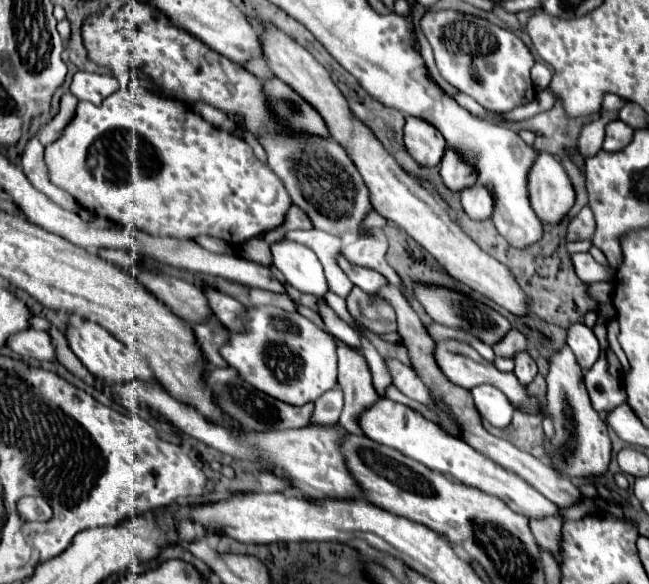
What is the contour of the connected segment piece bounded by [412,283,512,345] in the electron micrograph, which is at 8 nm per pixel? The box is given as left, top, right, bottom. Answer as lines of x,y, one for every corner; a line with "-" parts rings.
412,283
412,291
414,291
414,297
418,299
418,303
424,307
424,311
432,317
434,323
472,333
476,339
480,339
486,345
496,345
512,329
512,325
508,323
506,317
502,317
492,307
470,299
462,291
442,287
442,285
428,285
428,283

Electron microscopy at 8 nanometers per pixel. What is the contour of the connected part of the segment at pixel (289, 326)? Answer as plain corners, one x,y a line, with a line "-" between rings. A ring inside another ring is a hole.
248,307
240,317
240,329
230,333
220,355
248,385
292,405
316,401
324,391
336,387
336,341
310,319
278,307

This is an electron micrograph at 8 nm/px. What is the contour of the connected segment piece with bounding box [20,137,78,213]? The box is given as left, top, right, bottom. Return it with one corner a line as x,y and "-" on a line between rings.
32,137
28,143
26,143
26,149
20,157
22,161
22,169
26,173
26,177
30,179
30,183
44,195
48,195
54,203
58,203
60,207
66,207
70,211
78,211
78,203
72,195
68,195
66,191
62,191
60,187
56,187
54,183
48,181
48,171
46,171
46,165
44,165
44,147
42,143

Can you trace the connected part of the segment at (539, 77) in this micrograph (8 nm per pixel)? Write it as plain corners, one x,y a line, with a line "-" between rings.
536,63
536,65
532,67
532,83
534,83
534,87
538,87
538,89
548,87
548,79
550,79
550,77
552,77
552,73
550,73
550,69
548,69
546,65

